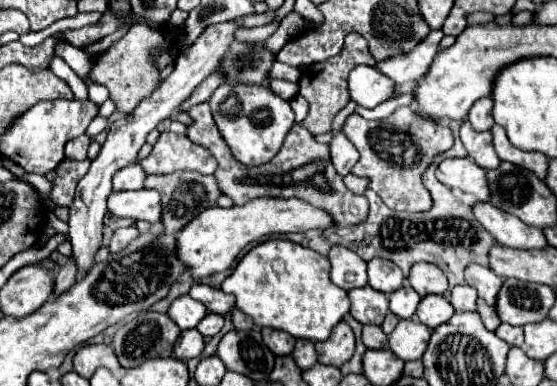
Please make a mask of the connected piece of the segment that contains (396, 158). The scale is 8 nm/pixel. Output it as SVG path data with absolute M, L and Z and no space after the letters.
M398 107L384 121L368 121L358 113L352 113L344 121L342 133L354 143L360 153L360 159L352 167L352 173L368 179L368 189L380 195L390 209L412 213L430 209L432 199L428 189L422 185L422 173L432 163L432 157L436 153L450 149L454 143L446 123L442 123L440 129L440 123L418 117L412 107Z

